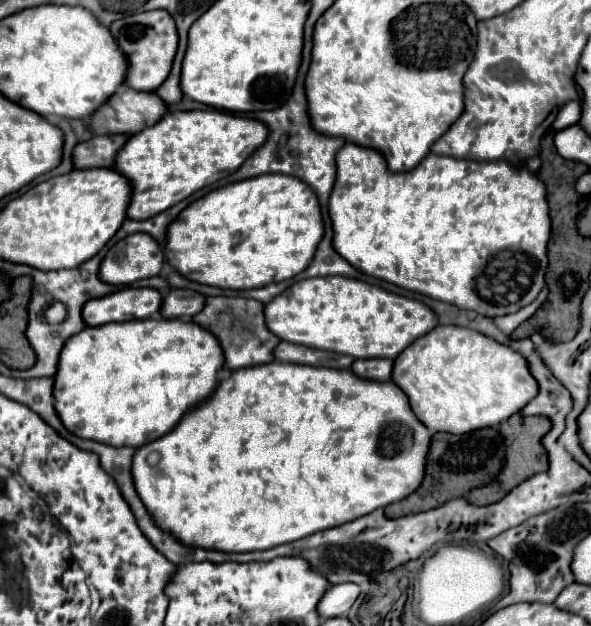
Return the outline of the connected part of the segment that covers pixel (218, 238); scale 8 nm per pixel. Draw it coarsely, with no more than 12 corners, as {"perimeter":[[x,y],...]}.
{"perimeter":[[264,174],[166,230],[192,282],[250,290],[300,274],[322,234],[312,188]]}

